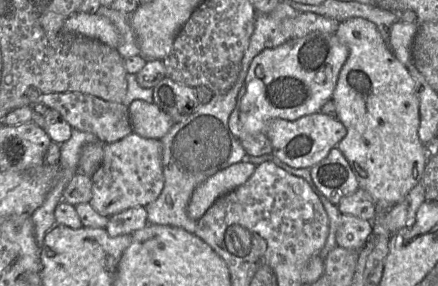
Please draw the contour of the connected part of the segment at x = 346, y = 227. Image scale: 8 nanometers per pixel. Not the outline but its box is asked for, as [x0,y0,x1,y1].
[336,214,372,250]

